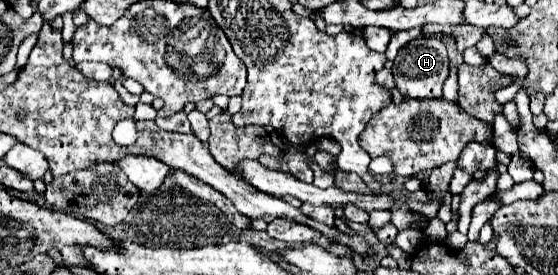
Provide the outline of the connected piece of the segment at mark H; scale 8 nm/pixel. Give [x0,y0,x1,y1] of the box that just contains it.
[394,37,448,99]

